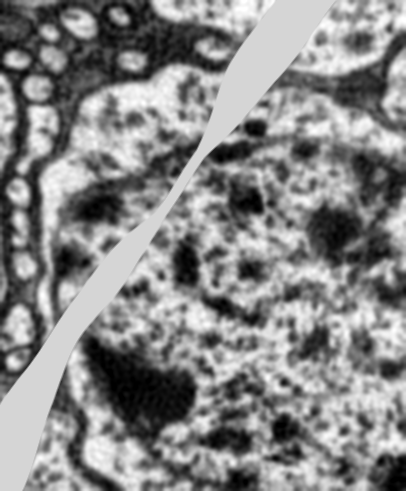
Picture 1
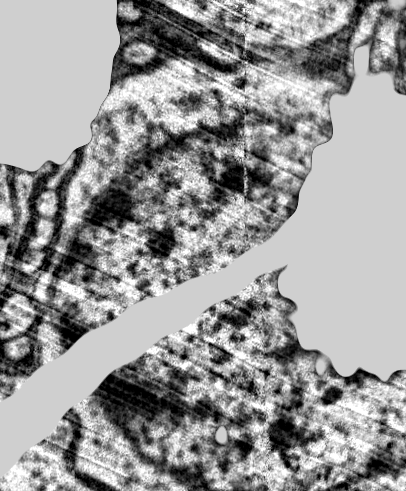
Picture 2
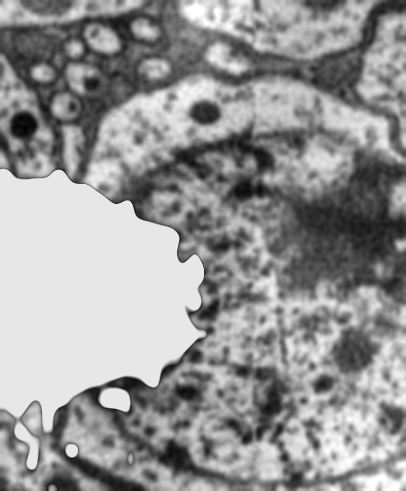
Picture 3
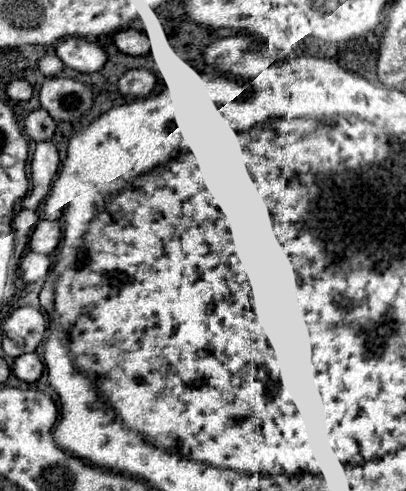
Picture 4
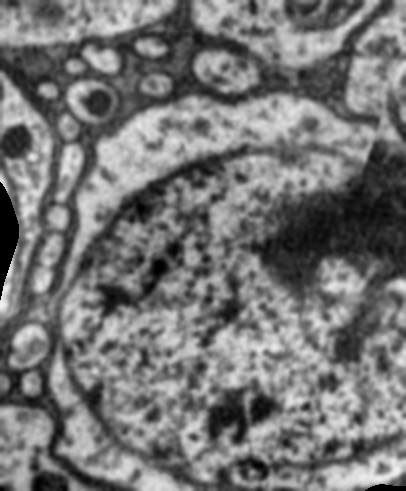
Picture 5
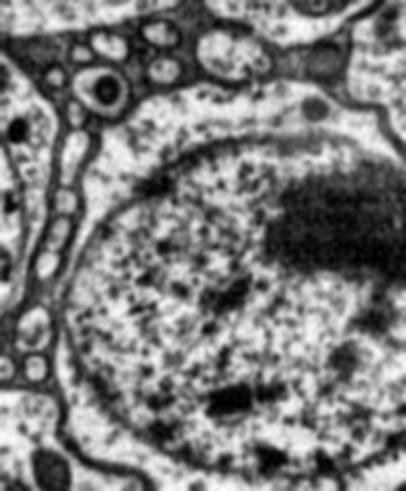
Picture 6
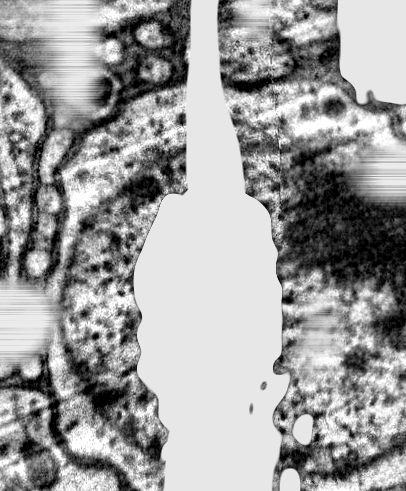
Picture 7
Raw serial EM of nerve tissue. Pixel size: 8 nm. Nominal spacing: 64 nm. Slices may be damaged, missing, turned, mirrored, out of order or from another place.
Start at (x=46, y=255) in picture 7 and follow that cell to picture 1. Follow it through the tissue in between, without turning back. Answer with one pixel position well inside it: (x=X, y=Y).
(x=23, y=265)

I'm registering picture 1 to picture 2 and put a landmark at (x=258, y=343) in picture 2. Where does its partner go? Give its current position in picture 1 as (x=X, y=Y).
(x=270, y=344)

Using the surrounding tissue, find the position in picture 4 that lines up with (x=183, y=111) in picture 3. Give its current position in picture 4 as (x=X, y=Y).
(x=156, y=126)

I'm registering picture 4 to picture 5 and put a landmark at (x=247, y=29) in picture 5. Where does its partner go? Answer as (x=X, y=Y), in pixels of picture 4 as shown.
(x=267, y=13)

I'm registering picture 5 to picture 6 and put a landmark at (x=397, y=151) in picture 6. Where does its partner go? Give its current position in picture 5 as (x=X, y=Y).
(x=401, y=137)

